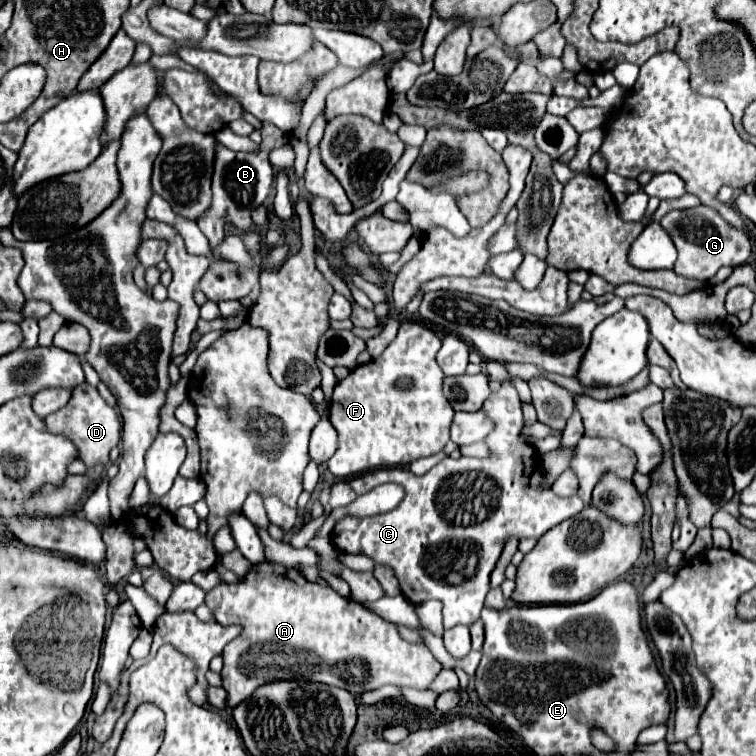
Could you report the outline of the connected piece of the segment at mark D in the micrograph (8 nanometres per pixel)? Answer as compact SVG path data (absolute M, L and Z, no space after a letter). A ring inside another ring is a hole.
M87 382L75 386L67 406L63 406L55 414L47 416L45 422L47 422L47 430L51 430L51 434L67 434L67 438L71 438L75 442L75 446L79 446L79 458L89 468L99 462L107 464L111 448L117 446L121 440L121 418L119 418L117 410L111 408L101 398L97 388Z

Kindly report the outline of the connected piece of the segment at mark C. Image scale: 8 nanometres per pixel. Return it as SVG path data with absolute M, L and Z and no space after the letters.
M505 380L501 388L485 400L483 412L495 426L485 438L485 444L489 446L487 458L459 458L455 462L439 462L423 476L411 474L406 467L379 468L371 474L361 474L349 482L357 494L365 494L385 482L395 482L405 488L403 502L385 514L365 518L343 516L343 520L339 520L333 528L333 544L341 552L365 554L375 564L391 566L401 584L401 592L409 602L421 604L431 598L441 600L445 630L457 624L471 626L479 618L485 596L489 592L489 574L493 572L509 538L541 538L549 528L583 510L583 502L579 498L577 502L567 502L555 496L549 488L541 488L545 474L537 450L521 440L525 420L519 394L511 380Z

